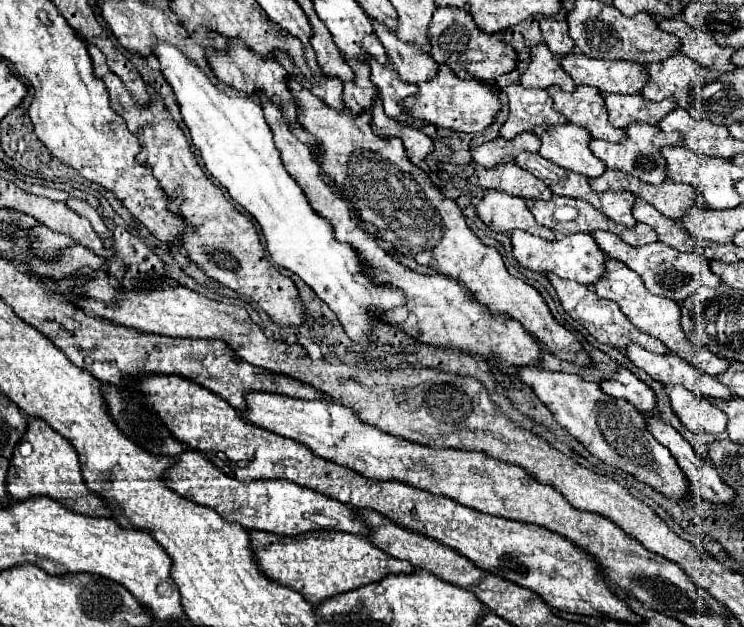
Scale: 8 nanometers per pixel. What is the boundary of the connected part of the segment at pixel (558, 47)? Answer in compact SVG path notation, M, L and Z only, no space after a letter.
M544 19L540 21L544 43L552 49L552 53L564 57L574 51L574 41L568 35L568 23L558 19Z

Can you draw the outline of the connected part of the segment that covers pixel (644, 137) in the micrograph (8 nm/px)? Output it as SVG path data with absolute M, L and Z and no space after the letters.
M630 123L626 127L626 141L622 143L608 143L608 141L602 141L602 139L592 139L590 141L590 151L604 161L606 167L612 167L612 169L622 169L630 175L636 175L640 177L640 181L646 181L646 183L652 183L652 185L660 185L664 179L666 179L666 165L660 157L660 149L664 145L680 145L680 133L664 133L660 131L660 127L656 125L648 125L648 123Z

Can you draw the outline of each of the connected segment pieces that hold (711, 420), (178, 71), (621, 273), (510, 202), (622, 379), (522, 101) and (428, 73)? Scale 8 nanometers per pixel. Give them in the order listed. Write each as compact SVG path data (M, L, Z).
M680 385L666 387L672 411L678 419L694 433L712 433L720 435L726 431L726 413L706 399L698 399L688 389Z
M158 41L154 45L154 55L160 63L162 75L176 95L182 119L190 129L192 143L200 151L206 171L218 179L228 189L230 197L260 223L272 261L296 273L306 285L310 285L314 293L338 315L352 341L366 343L370 323L378 317L376 309L394 309L396 305L404 305L400 289L380 287L366 275L360 275L356 251L334 239L330 223L312 211L300 185L284 169L258 101L234 91L228 93L220 83L212 83L196 63L168 41Z
M606 255L606 263L604 265L606 265L606 271L594 283L594 291L602 299L610 299L610 301L618 303L618 307L622 309L622 313L628 315L628 319L632 321L634 327L638 327L640 331L644 331L648 335L658 337L672 353L676 353L682 359L688 359L690 365L694 365L696 369L702 369L706 373L718 375L718 373L722 373L728 367L728 361L726 359L714 357L714 361L712 361L710 355L706 357L706 363L704 363L704 359L698 359L696 347L688 341L688 337L684 335L684 331L680 327L680 307L678 307L678 303L674 303L672 299L666 299L666 297L658 297L658 295L648 293L646 287L644 287L644 283L642 283L642 279L632 269L628 269L624 263L620 263L618 259L612 259L612 257Z
M486 189L480 203L476 205L476 215L492 231L510 233L512 229L524 229L542 239L554 239L554 231L536 223L524 199L510 195L510 193Z
M616 365L616 373L610 379L604 379L600 383L600 389L612 397L622 397L630 401L638 411L646 415L656 415L654 391L622 365Z
M520 83L504 87L510 113L500 129L500 137L512 139L522 131L532 131L536 125L558 125L566 117L552 107L552 97L546 89L524 89Z
M372 19L372 27L380 43L384 45L390 61L396 65L396 71L400 71L400 77L408 83L420 83L428 81L436 75L436 61L416 43L400 41L386 25Z

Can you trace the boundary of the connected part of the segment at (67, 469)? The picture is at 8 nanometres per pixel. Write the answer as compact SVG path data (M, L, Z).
M28 419L28 429L17 452L10 459L6 489L12 499L30 499L30 497L50 497L60 501L66 509L72 509L90 517L112 517L112 509L100 495L86 487L82 479L82 469L76 449L60 433L52 431L42 419Z

